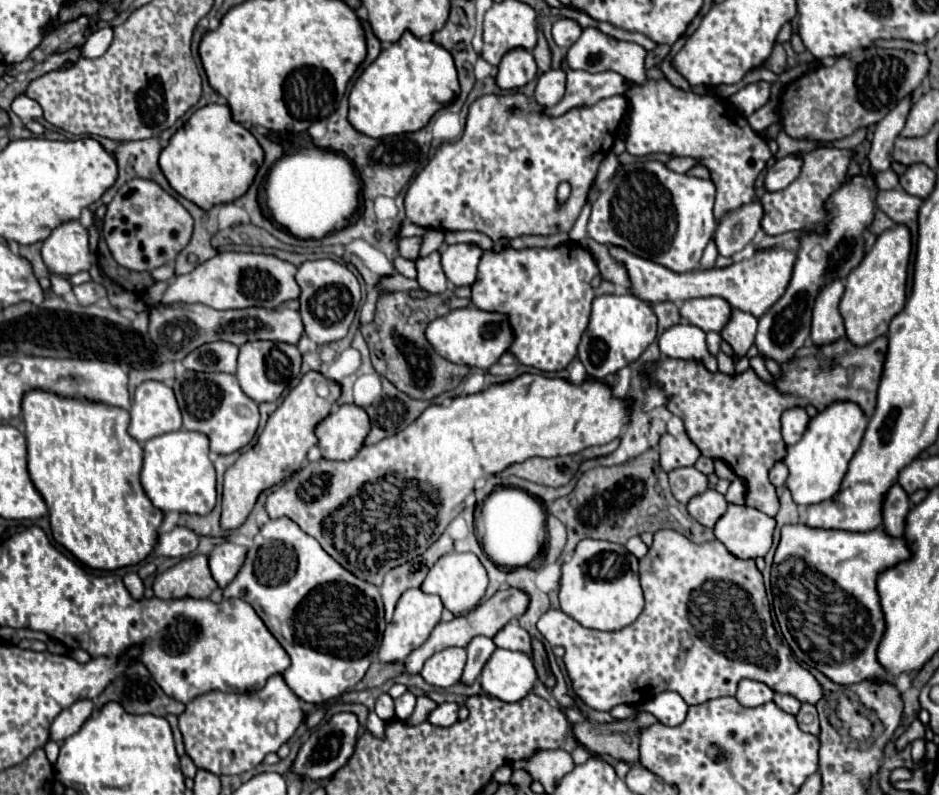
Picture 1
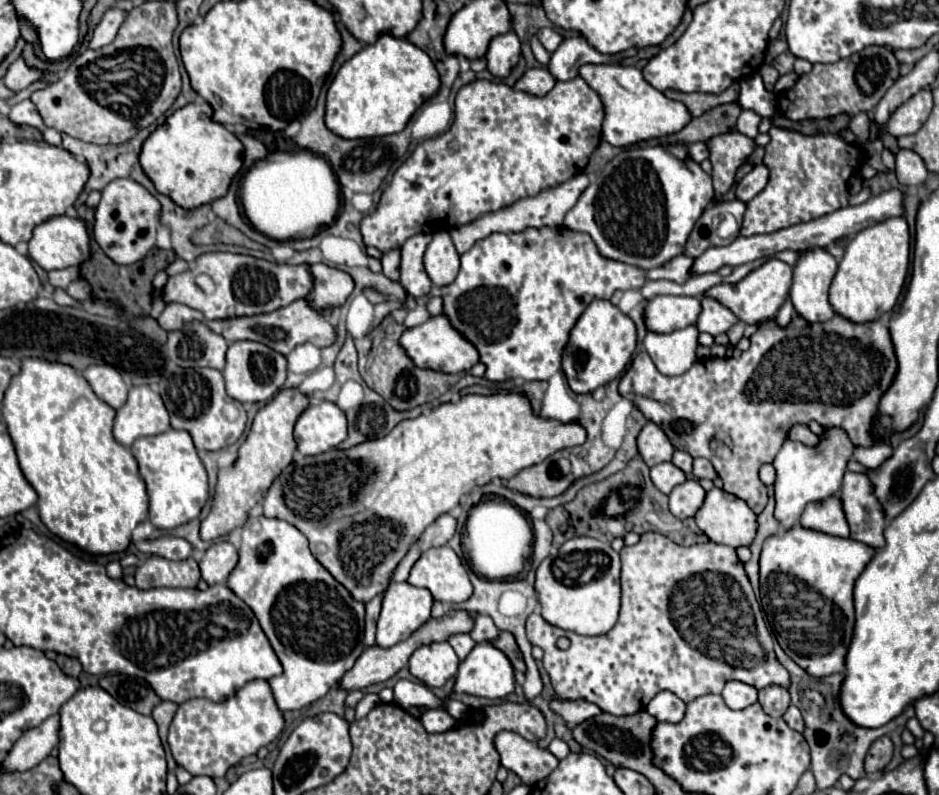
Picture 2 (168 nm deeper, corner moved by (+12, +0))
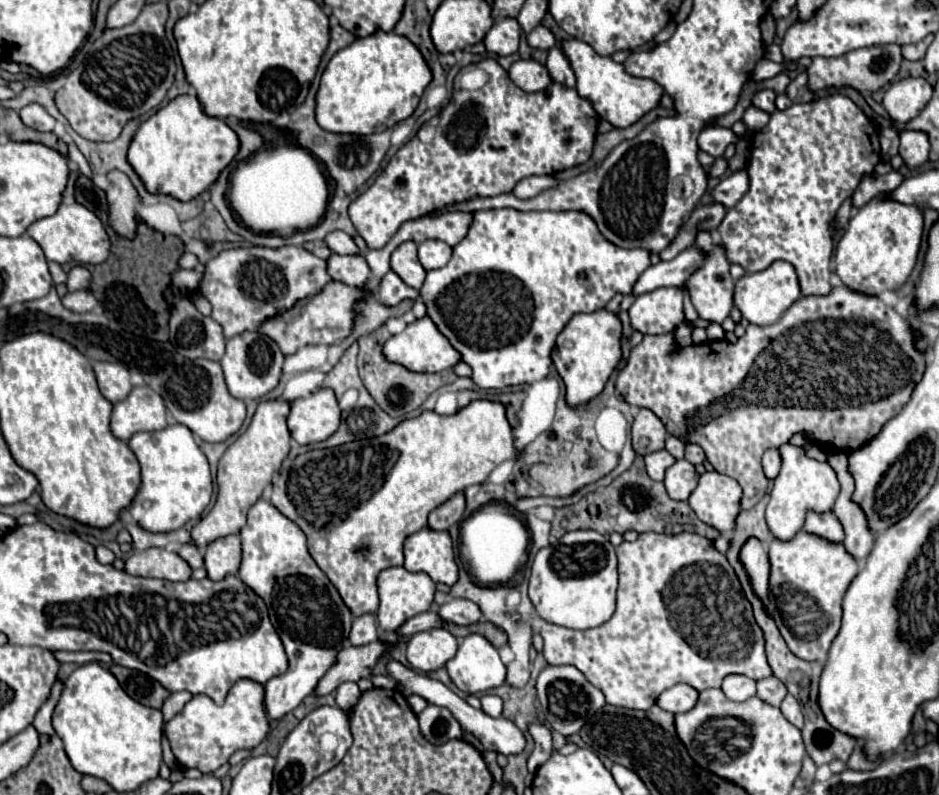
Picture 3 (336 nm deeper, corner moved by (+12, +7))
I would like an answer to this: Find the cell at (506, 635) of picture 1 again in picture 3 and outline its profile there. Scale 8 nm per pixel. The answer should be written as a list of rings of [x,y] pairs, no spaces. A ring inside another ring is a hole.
[[[453,597],[437,607],[437,615],[457,625],[471,625],[483,617],[475,603],[471,603],[469,599],[453,599]]]

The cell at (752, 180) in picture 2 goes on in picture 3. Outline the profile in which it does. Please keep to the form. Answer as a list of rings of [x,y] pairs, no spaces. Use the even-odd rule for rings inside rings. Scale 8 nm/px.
[[[747,171],[731,173],[729,177],[721,179],[721,183],[713,189],[713,193],[711,193],[713,203],[719,203],[719,205],[723,205],[725,209],[731,209],[731,207],[745,195],[747,187],[749,187]]]

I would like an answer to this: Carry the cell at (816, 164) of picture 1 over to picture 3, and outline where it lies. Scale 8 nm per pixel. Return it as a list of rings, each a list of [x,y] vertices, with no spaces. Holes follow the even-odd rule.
[[[837,93],[811,103],[795,103],[785,111],[775,111],[769,123],[751,139],[751,159],[747,165],[749,189],[735,207],[727,209],[727,215],[717,227],[729,261],[749,273],[763,271],[779,259],[789,261],[797,271],[801,295],[827,295],[831,291],[831,223],[841,203],[855,193],[861,179],[871,175],[879,161],[881,147],[877,127],[845,95]]]

